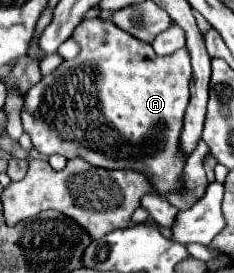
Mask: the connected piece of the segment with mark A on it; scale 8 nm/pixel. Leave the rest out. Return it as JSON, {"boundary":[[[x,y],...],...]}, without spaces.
{"boundary":[[[83,19],[73,31],[73,41],[81,49],[79,55],[73,61],[61,63],[53,75],[43,77],[23,95],[21,123],[33,147],[41,155],[59,153],[67,159],[81,157],[103,169],[137,169],[137,173],[148,175],[161,197],[175,193],[177,187],[183,189],[183,167],[187,157],[181,157],[181,125],[189,105],[189,51],[179,49],[173,55],[161,57],[149,43],[137,41],[137,37],[117,29],[111,19]]]}

